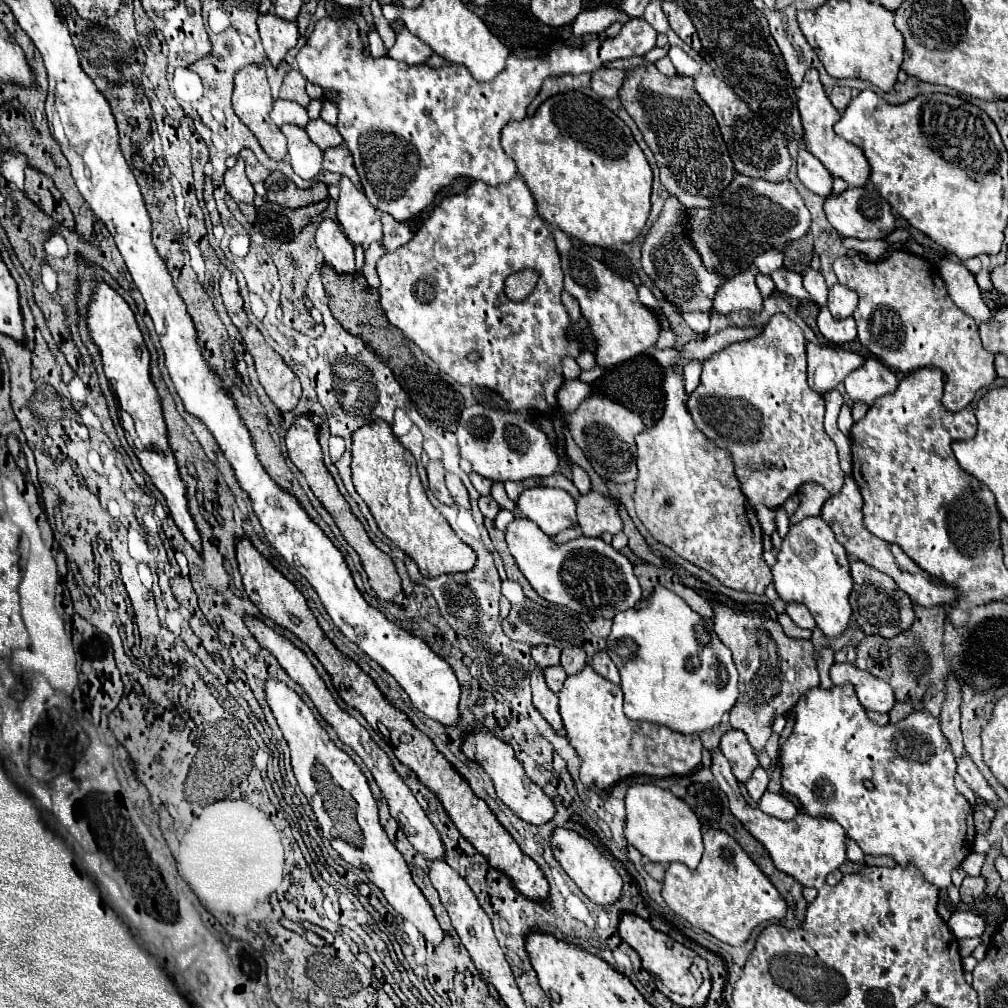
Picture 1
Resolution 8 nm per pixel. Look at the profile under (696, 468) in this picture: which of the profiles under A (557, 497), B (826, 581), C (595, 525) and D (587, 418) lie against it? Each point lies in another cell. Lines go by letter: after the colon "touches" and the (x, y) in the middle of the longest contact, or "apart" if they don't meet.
A: apart
B: touches (771, 574)
C: apart
D: touches (635, 454)

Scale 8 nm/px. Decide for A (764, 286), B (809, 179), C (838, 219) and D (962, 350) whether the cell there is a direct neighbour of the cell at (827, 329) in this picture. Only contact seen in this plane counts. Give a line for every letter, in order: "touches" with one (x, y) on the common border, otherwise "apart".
A: apart
B: apart
C: apart
D: touches (855, 326)

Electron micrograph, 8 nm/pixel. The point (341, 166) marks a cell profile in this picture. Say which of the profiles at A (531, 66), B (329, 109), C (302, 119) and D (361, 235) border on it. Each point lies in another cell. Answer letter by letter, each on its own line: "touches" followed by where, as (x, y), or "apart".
A: touches (352, 160)
B: apart
C: apart
D: touches (351, 181)

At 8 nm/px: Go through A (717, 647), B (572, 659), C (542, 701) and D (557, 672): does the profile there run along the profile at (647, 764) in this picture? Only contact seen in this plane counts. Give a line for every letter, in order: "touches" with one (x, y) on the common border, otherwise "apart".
A: touches (650, 721)
B: touches (577, 672)
C: touches (560, 715)
D: touches (563, 684)

